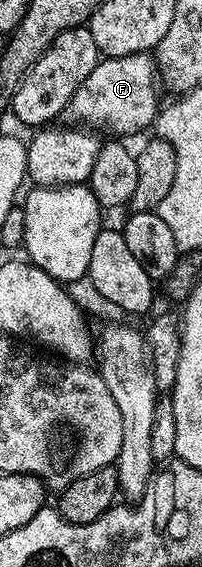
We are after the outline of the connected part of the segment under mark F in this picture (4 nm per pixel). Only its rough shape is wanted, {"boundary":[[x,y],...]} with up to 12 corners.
{"boundary":[[150,53],[102,57],[65,120],[122,135],[155,124]]}

